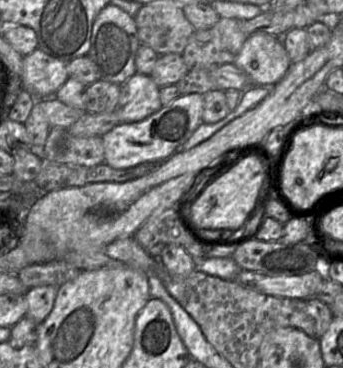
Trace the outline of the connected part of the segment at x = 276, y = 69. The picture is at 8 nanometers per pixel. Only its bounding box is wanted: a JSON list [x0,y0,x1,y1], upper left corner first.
[233,33,291,87]

